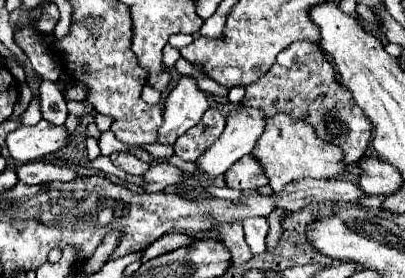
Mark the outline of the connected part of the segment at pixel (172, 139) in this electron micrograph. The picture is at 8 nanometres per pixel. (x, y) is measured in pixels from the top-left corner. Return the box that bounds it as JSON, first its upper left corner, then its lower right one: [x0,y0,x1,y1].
[158,77,208,145]

